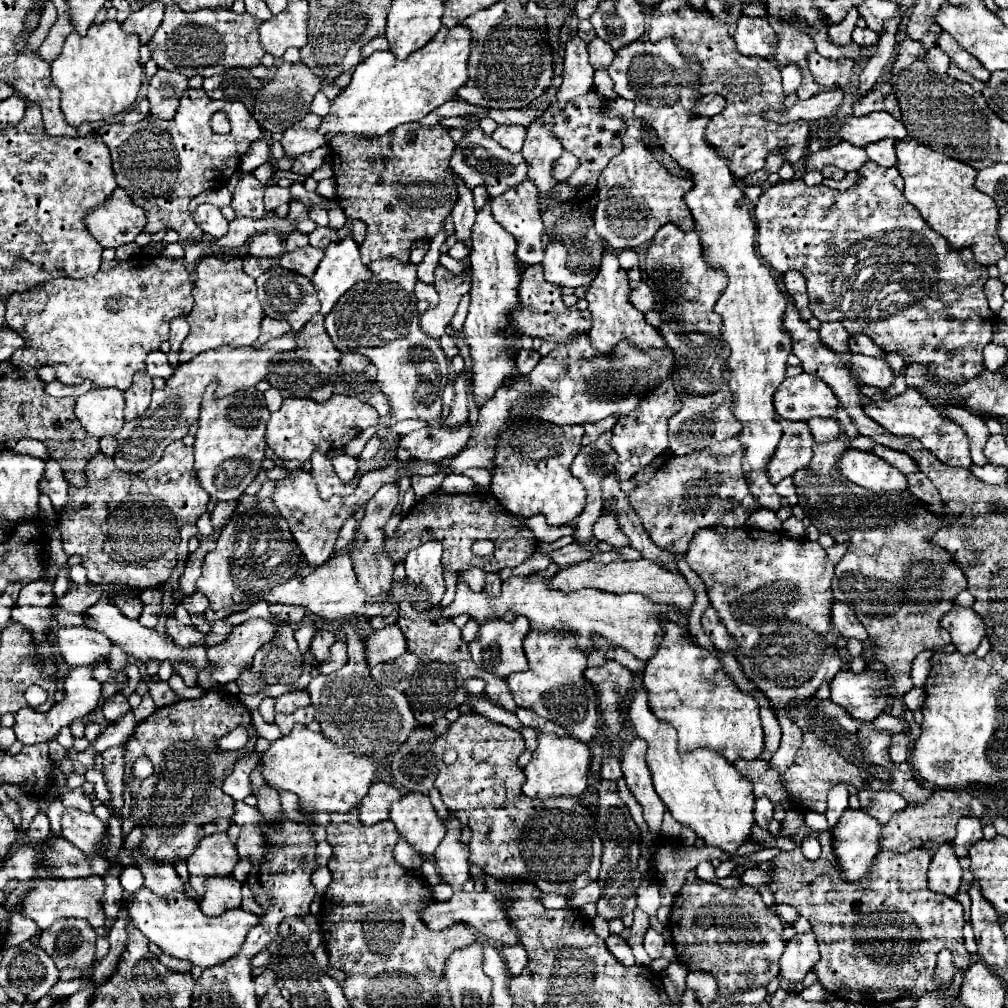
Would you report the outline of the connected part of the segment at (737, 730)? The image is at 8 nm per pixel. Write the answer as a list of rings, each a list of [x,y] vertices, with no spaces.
[[[664,622],[664,640],[660,642],[656,656],[646,662],[646,670],[642,676],[642,686],[648,690],[648,706],[654,712],[654,716],[662,722],[672,724],[678,730],[678,752],[686,754],[696,748],[708,748],[718,754],[722,754],[730,764],[738,758],[752,760],[758,758],[764,750],[764,732],[760,726],[758,706],[756,700],[752,700],[750,694],[742,692],[734,680],[726,674],[722,662],[718,656],[710,650],[700,650],[700,646],[678,630],[678,624]]]

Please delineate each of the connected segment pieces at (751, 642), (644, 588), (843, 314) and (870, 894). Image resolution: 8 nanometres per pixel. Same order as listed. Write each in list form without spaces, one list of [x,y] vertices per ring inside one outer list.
[[[710,526],[696,532],[690,542],[690,550],[686,554],[688,564],[698,576],[704,580],[708,598],[714,610],[720,616],[720,622],[726,626],[728,634],[738,644],[738,662],[742,664],[744,676],[766,694],[770,704],[776,710],[776,718],[782,728],[780,748],[770,760],[770,766],[778,772],[784,772],[792,766],[796,750],[802,744],[802,732],[788,716],[788,708],[794,708],[798,702],[812,698],[822,682],[830,682],[836,672],[842,668],[842,660],[836,650],[836,634],[832,632],[830,622],[830,608],[832,608],[832,574],[834,566],[846,554],[848,544],[834,544],[832,548],[824,550],[818,542],[808,538],[790,538],[778,536],[778,532],[760,532],[756,528],[724,528]]]
[[[638,560],[638,562],[612,562],[612,564],[594,564],[594,562],[578,562],[564,570],[558,570],[552,580],[548,580],[550,588],[556,588],[560,592],[574,592],[582,588],[596,588],[602,592],[612,594],[626,594],[626,592],[638,592],[642,596],[648,596],[654,604],[668,604],[676,610],[688,612],[694,604],[694,592],[684,576],[672,574],[666,568],[650,562],[650,560]]]
[[[866,162],[860,170],[858,170],[858,180],[856,184],[846,190],[846,192],[838,192],[838,190],[830,190],[826,186],[812,186],[808,188],[804,184],[802,178],[794,178],[790,182],[778,182],[770,188],[766,188],[758,200],[758,204],[754,206],[754,218],[756,218],[756,228],[758,228],[758,254],[762,256],[762,260],[774,268],[776,272],[784,274],[788,270],[798,270],[802,272],[802,276],[808,282],[808,296],[810,296],[810,308],[814,312],[814,318],[818,318],[820,322],[842,322],[842,326],[846,328],[846,332],[850,336],[854,334],[866,334],[868,338],[872,338],[880,348],[884,348],[886,352],[896,352],[904,358],[906,364],[922,364],[928,368],[928,374],[936,380],[944,380],[944,382],[956,382],[956,380],[970,380],[972,376],[980,374],[984,370],[984,358],[982,358],[982,350],[986,344],[990,344],[992,340],[992,326],[994,326],[994,314],[988,308],[988,300],[986,300],[986,292],[984,292],[984,284],[990,278],[988,276],[988,268],[982,266],[980,262],[976,264],[976,258],[972,254],[972,250],[964,248],[964,250],[950,250],[948,242],[932,232],[932,228],[928,228],[928,224],[922,220],[920,212],[916,212],[916,208],[904,198],[902,194],[902,176],[900,172],[892,166],[892,168],[882,168],[874,162]]]
[[[800,826],[800,830],[794,836],[790,836],[796,842],[796,848],[792,852],[780,850],[780,854],[770,860],[772,862],[770,890],[774,894],[776,904],[794,906],[802,916],[810,920],[816,940],[824,940],[820,942],[822,958],[814,968],[820,984],[838,998],[846,998],[848,1002],[865,1000],[870,1006],[876,1006],[880,1002],[894,1002],[904,996],[920,998],[924,996],[924,992],[932,992],[938,988],[932,978],[936,968],[936,956],[942,948],[948,948],[954,954],[954,962],[958,966],[952,982],[956,984],[952,986],[952,994],[956,996],[962,984],[962,976],[966,968],[972,964],[970,960],[972,956],[970,952],[966,952],[962,938],[962,928],[964,928],[962,904],[956,902],[954,898],[930,892],[928,888],[926,872],[930,866],[930,854],[922,848],[910,850],[906,854],[880,852],[872,862],[868,876],[860,878],[858,882],[844,882],[840,878],[840,870],[836,868],[838,866],[836,856],[832,854],[832,834],[816,832],[816,838],[822,846],[822,854],[814,862],[806,860],[800,850],[800,838],[804,838],[806,834],[812,834],[812,830],[808,830],[808,826]]]

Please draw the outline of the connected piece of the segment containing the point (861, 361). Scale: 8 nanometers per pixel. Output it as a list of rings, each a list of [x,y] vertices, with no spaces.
[[[852,354],[850,360],[850,368],[854,372],[854,376],[862,382],[862,384],[870,384],[876,386],[880,390],[886,390],[892,382],[894,382],[894,372],[890,370],[890,366],[880,360],[880,358],[870,358],[870,356],[862,356],[862,354]]]

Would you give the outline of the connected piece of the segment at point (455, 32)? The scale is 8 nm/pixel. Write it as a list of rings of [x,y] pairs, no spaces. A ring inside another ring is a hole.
[[[443,25],[428,44],[406,60],[396,60],[388,50],[374,52],[356,68],[352,82],[342,90],[342,94],[330,102],[330,114],[322,120],[320,132],[382,136],[400,124],[420,120],[446,100],[452,100],[456,90],[466,84],[470,42],[470,28],[447,28]]]

